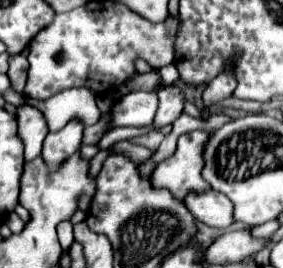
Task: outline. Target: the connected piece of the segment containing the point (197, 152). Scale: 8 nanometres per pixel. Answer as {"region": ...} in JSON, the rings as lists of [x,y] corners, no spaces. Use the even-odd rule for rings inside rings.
{"region":[[[188,132],[178,138],[176,152],[160,162],[154,170],[156,188],[168,188],[174,196],[184,198],[188,192],[204,192],[210,186],[202,178],[202,146],[208,140],[208,132]]]}

